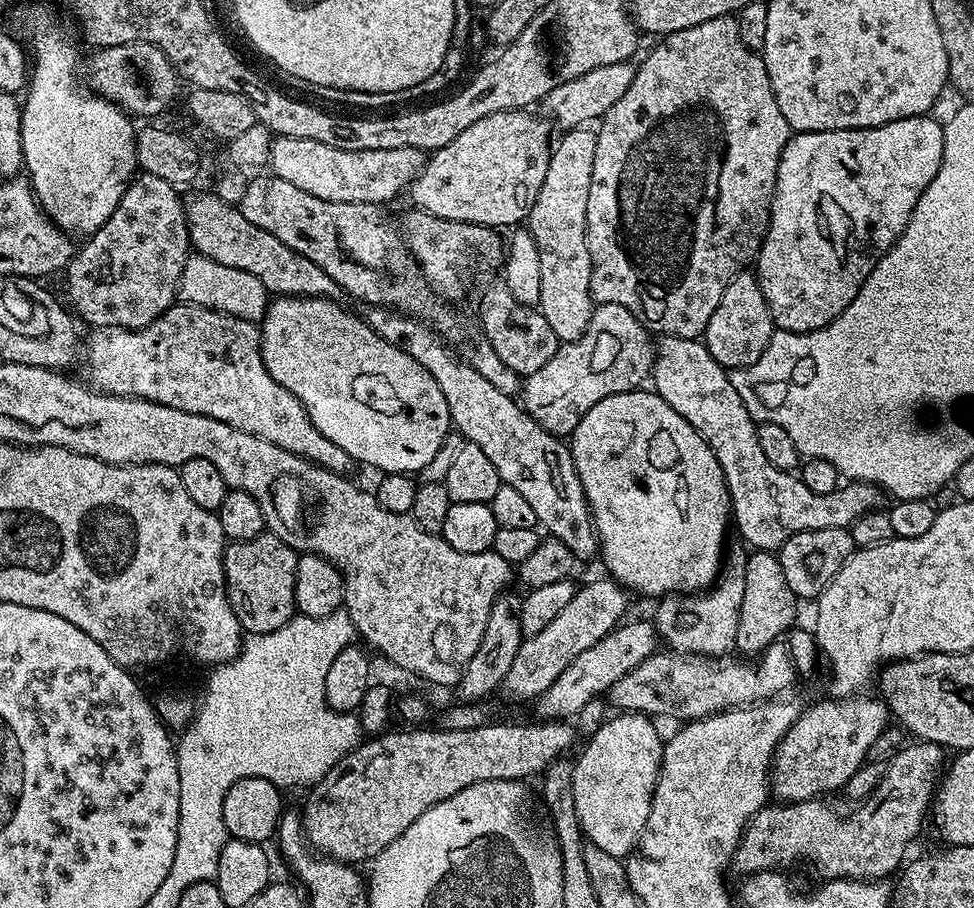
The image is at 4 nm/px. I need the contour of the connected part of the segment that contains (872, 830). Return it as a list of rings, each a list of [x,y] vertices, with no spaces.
[[[912,742],[912,745],[901,747],[898,752],[890,760],[887,761],[884,776],[882,775],[876,781],[875,790],[865,796],[863,800],[859,801],[855,806],[852,806],[852,809],[847,812],[844,808],[839,808],[836,804],[831,804],[831,799],[828,798],[817,798],[815,800],[799,800],[793,804],[787,802],[772,802],[767,806],[760,809],[759,812],[755,812],[752,815],[751,820],[748,821],[748,825],[744,828],[744,832],[740,835],[740,845],[736,848],[736,855],[734,857],[734,868],[737,868],[738,871],[744,872],[743,874],[751,874],[753,872],[775,872],[777,870],[788,870],[788,867],[791,864],[796,864],[799,860],[805,860],[808,864],[813,864],[818,871],[824,875],[823,879],[825,881],[830,880],[879,880],[883,881],[884,876],[888,876],[896,867],[899,869],[901,867],[900,859],[908,852],[908,847],[912,844],[912,839],[920,832],[920,827],[923,826],[924,820],[926,824],[926,817],[929,815],[930,809],[932,807],[932,801],[938,791],[938,781],[942,776],[942,769],[946,764],[946,752],[945,749],[941,748],[938,744],[930,744],[927,742]]]

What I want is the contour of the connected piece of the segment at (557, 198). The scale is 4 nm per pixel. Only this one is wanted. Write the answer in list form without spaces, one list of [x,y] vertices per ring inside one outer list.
[[[588,126],[569,128],[564,137],[555,141],[550,166],[546,166],[546,182],[538,190],[538,198],[528,211],[526,230],[538,246],[538,258],[542,262],[542,294],[538,311],[550,322],[550,330],[561,342],[582,338],[592,317],[594,301],[590,291],[590,250],[586,238],[586,198],[590,198],[590,174],[594,174],[594,149],[597,148],[596,132]]]

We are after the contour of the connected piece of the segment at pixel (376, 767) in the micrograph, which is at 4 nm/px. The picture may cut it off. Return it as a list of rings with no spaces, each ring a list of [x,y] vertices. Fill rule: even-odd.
[[[559,720],[535,722],[536,724],[491,724],[485,722],[470,730],[446,730],[417,727],[412,732],[385,731],[375,738],[365,739],[346,754],[328,773],[311,785],[308,801],[302,811],[304,839],[319,855],[329,860],[342,860],[346,864],[359,865],[359,860],[370,862],[394,838],[410,830],[410,822],[418,822],[430,806],[446,802],[458,790],[491,780],[518,780],[524,776],[539,777],[555,760],[561,759],[572,744],[572,724]]]

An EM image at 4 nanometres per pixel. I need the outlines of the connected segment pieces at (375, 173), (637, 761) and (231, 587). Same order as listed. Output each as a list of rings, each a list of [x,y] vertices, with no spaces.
[[[277,136],[272,141],[272,149],[268,155],[268,164],[270,165],[271,175],[282,178],[285,182],[290,182],[298,186],[298,190],[306,190],[306,194],[314,194],[314,198],[322,198],[326,202],[358,202],[359,204],[379,204],[387,205],[387,200],[392,200],[400,191],[407,189],[416,175],[420,173],[426,159],[425,153],[419,148],[399,148],[398,150],[334,150],[334,146],[326,146],[323,142],[310,142],[310,138],[286,138]]]
[[[621,711],[613,720],[608,720],[588,740],[584,753],[575,757],[572,766],[574,778],[574,810],[578,814],[580,831],[587,843],[598,846],[598,850],[606,850],[606,854],[614,854],[627,858],[636,851],[642,830],[646,826],[646,818],[650,818],[652,791],[656,789],[656,779],[660,777],[660,763],[664,757],[665,741],[660,740],[651,719],[643,712]]]
[[[267,530],[249,540],[231,541],[224,549],[226,594],[241,629],[261,636],[286,626],[297,615],[294,578],[298,553]]]

